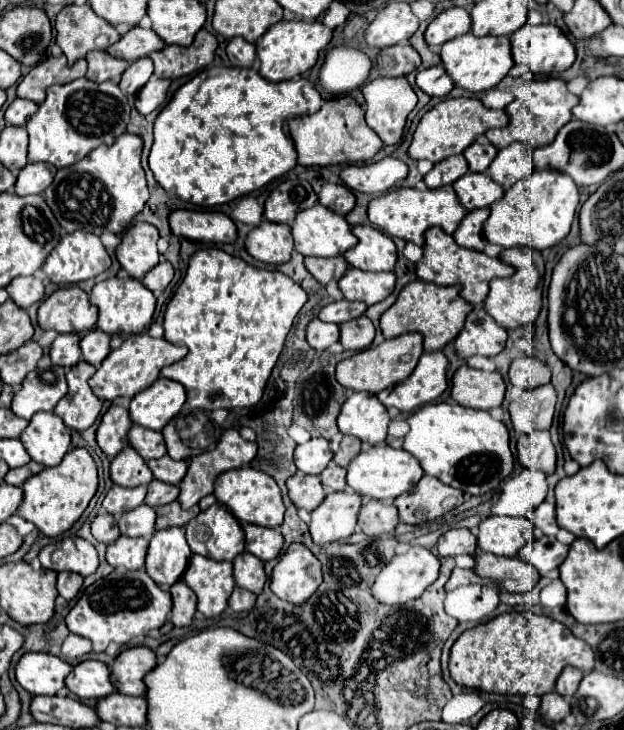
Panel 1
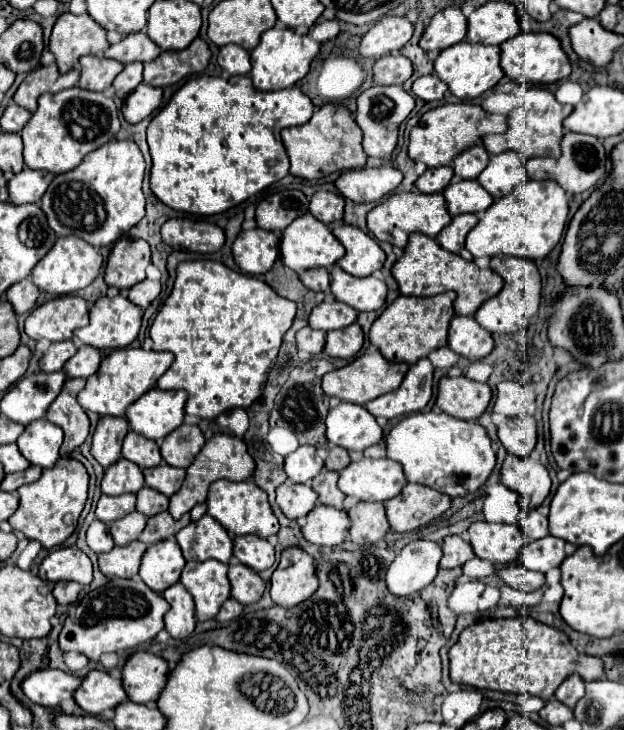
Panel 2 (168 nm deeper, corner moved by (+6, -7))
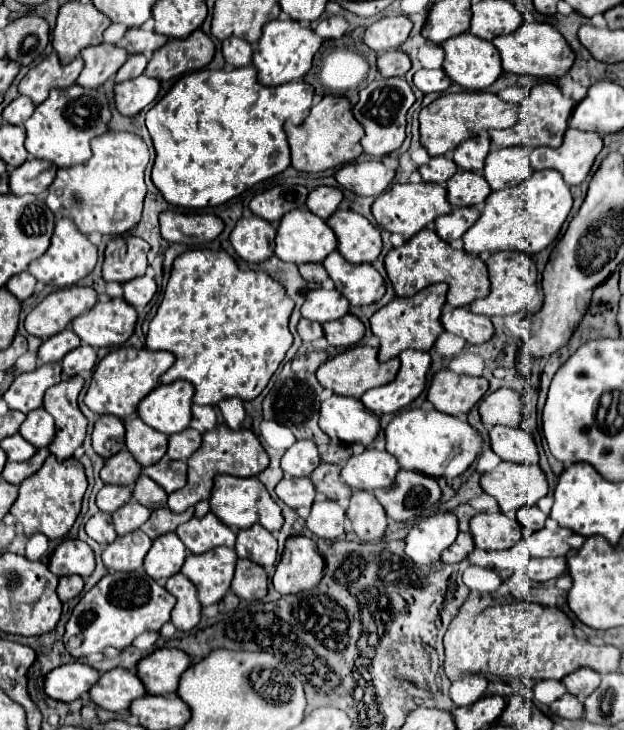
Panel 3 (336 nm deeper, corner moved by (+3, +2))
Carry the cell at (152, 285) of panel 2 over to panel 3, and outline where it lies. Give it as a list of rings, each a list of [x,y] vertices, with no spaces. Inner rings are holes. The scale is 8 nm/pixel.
[[[149,275],[123,283],[123,299],[135,309],[143,309],[153,299],[155,291],[157,291],[157,283]]]

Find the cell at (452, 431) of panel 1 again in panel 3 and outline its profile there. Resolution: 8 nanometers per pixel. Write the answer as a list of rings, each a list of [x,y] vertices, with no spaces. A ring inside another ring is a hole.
[[[405,409],[393,417],[385,429],[387,451],[397,459],[401,469],[419,471],[431,477],[457,477],[481,453],[481,435],[465,421],[437,409]]]

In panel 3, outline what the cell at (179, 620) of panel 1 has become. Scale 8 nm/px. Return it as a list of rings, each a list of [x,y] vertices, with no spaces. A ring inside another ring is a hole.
[[[177,573],[167,579],[165,589],[177,599],[177,605],[171,611],[171,623],[181,631],[193,629],[201,619],[201,603],[195,585],[183,573]]]

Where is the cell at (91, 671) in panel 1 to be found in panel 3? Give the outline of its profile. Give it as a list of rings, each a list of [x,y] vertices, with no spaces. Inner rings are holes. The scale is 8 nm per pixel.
[[[111,669],[101,675],[99,683],[89,691],[95,705],[107,711],[125,711],[133,699],[147,695],[143,681],[129,669]]]

